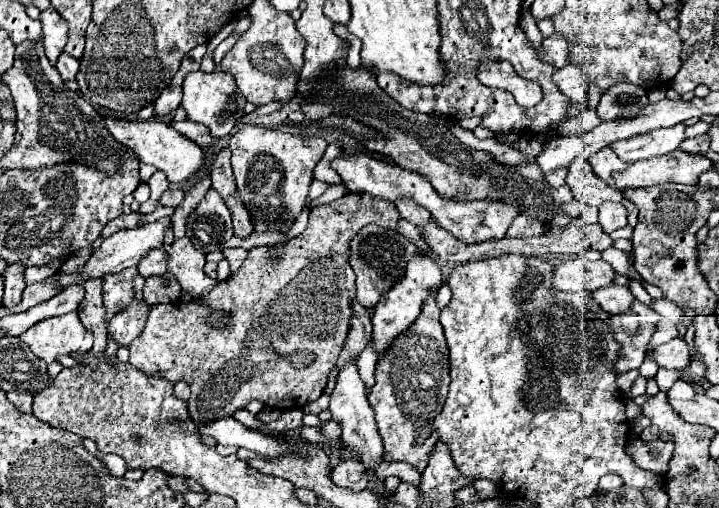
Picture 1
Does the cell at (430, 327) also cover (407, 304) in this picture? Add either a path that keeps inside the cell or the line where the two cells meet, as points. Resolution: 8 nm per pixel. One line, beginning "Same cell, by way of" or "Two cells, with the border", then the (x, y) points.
Two cells, with the border (390, 343), (401, 335), (402, 332), (405, 332), (414, 323), (414, 320), (418, 319), (422, 311), (422, 304), (425, 304), (425, 301), (435, 294)

